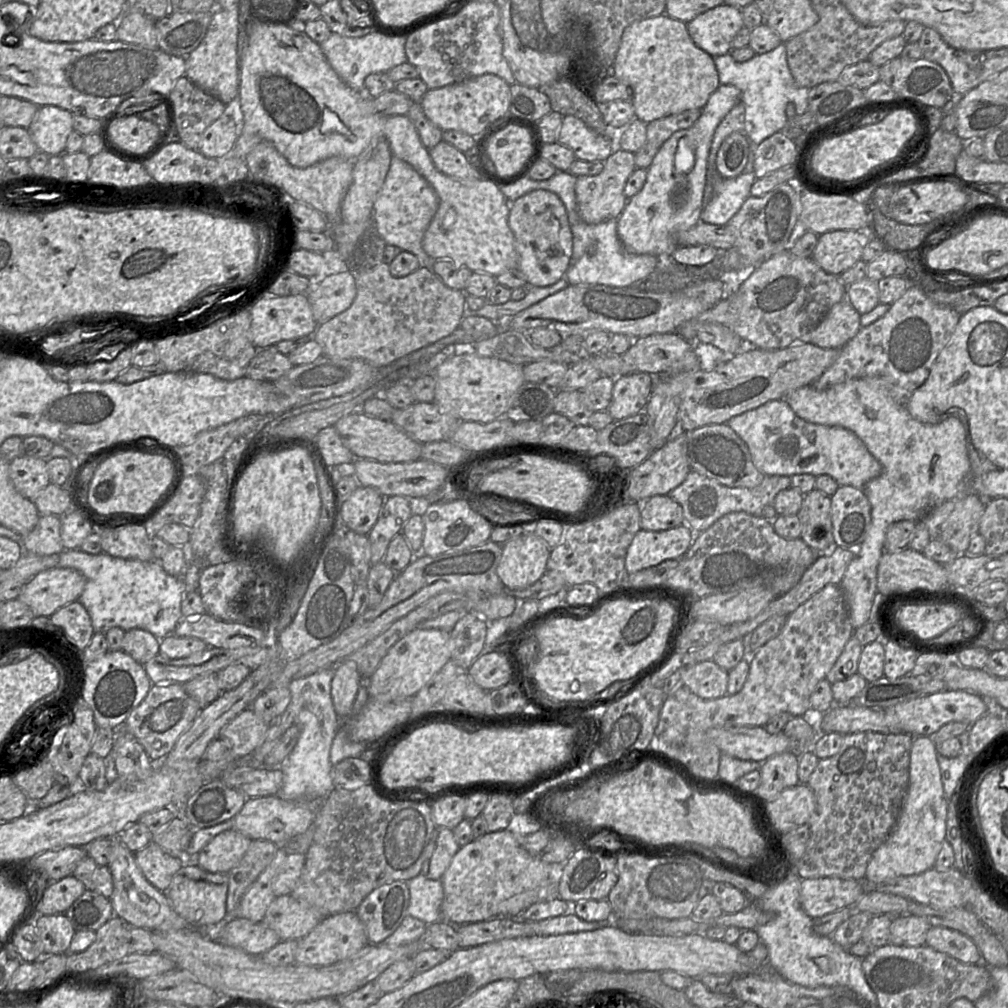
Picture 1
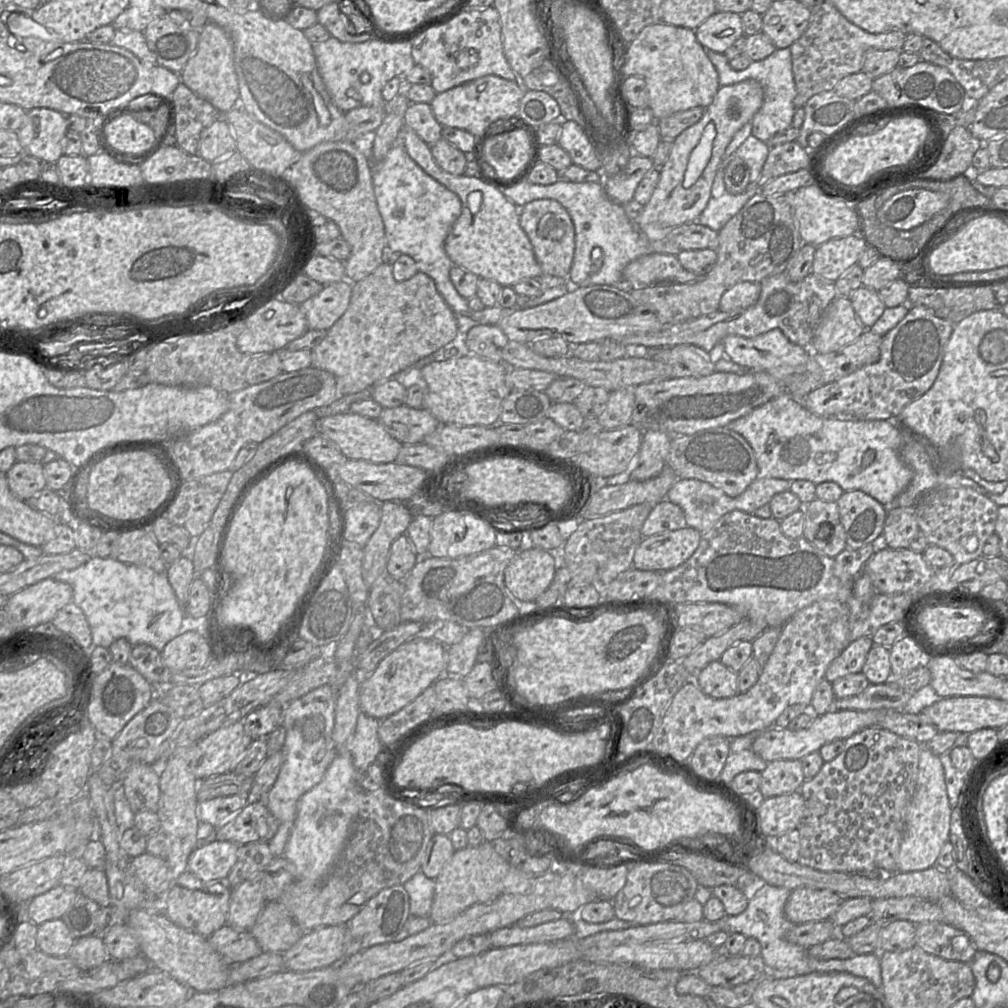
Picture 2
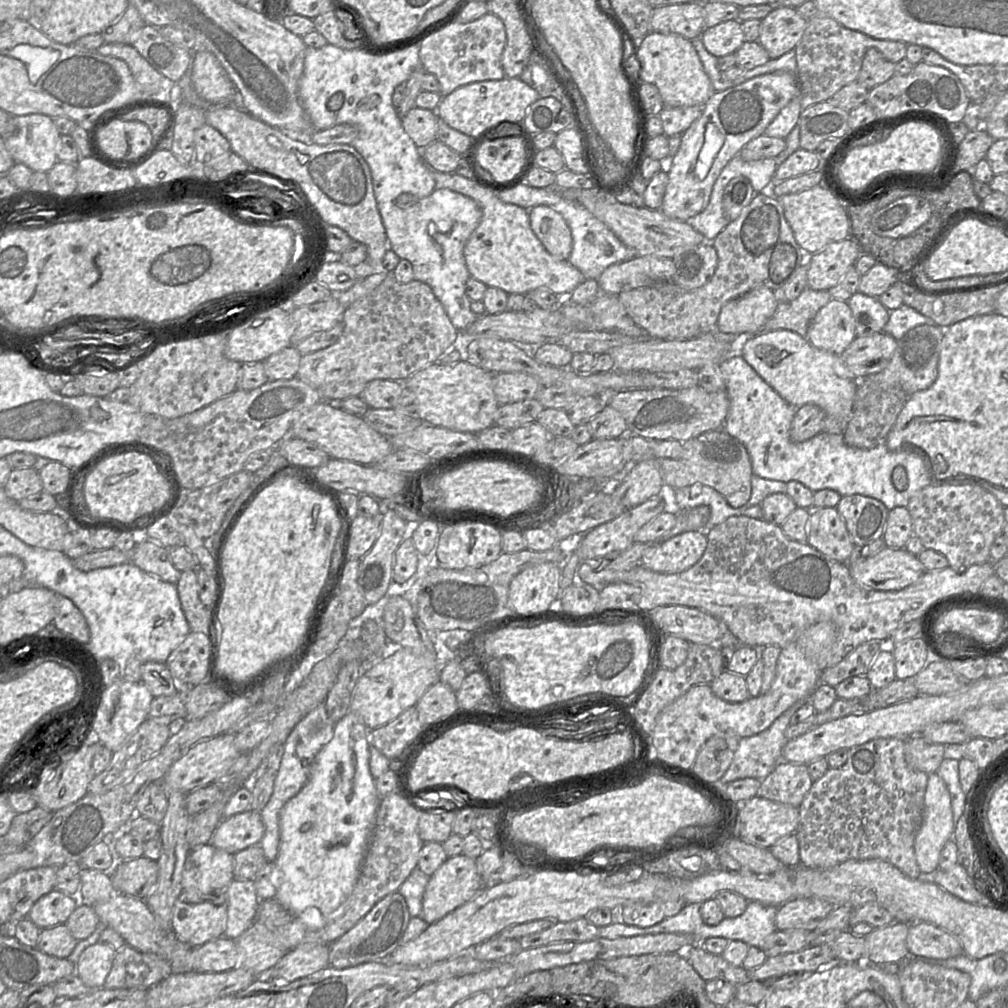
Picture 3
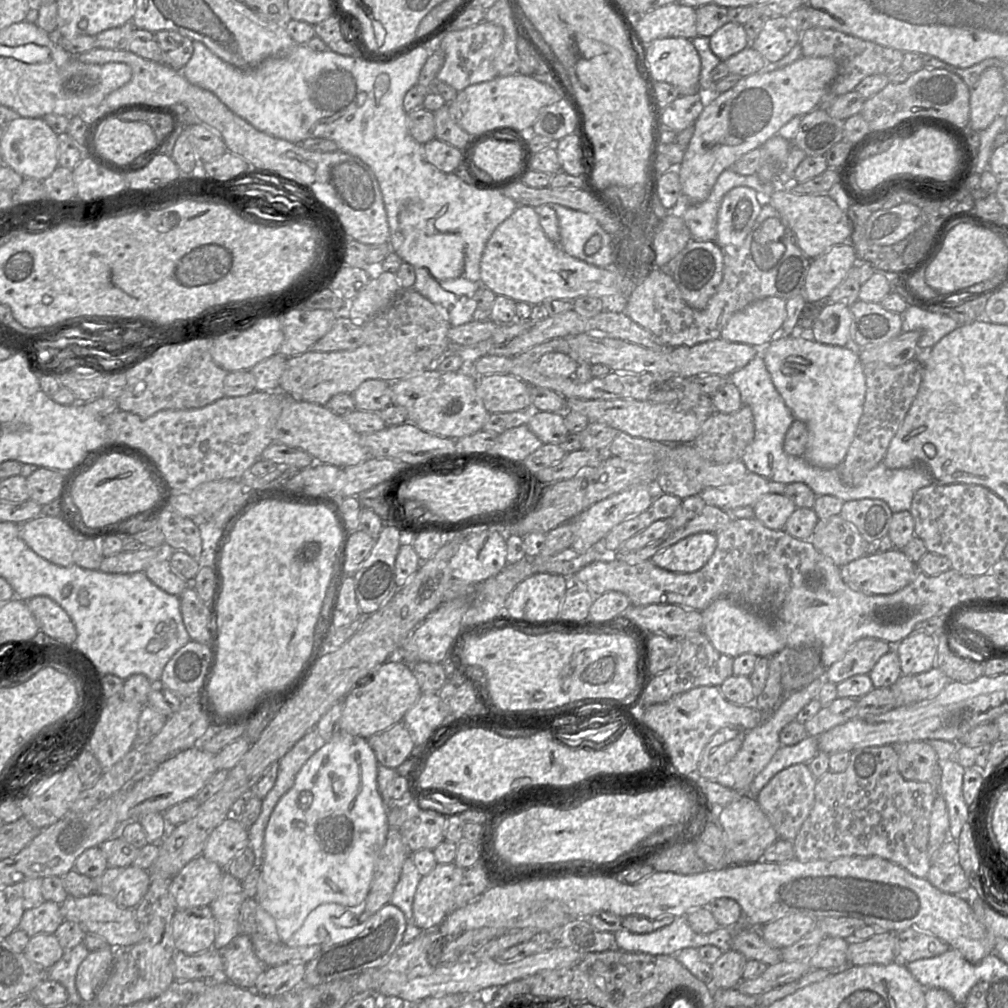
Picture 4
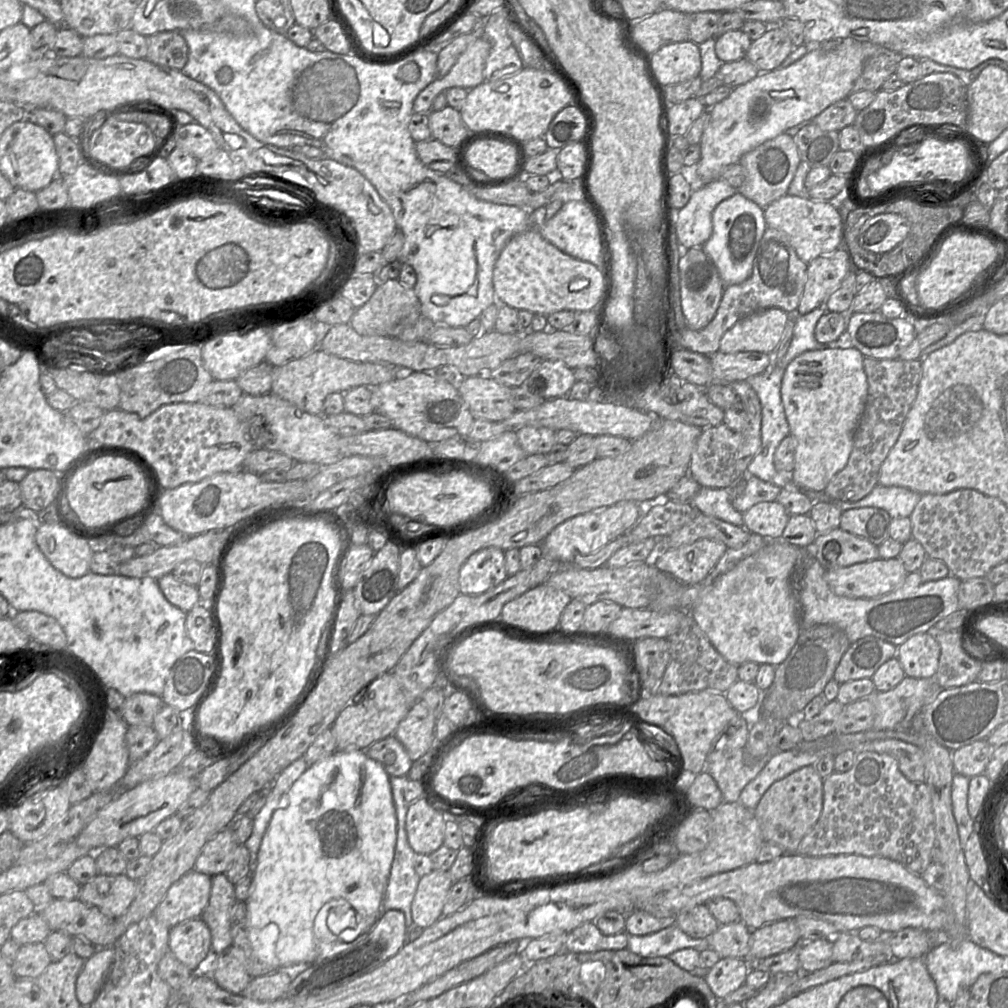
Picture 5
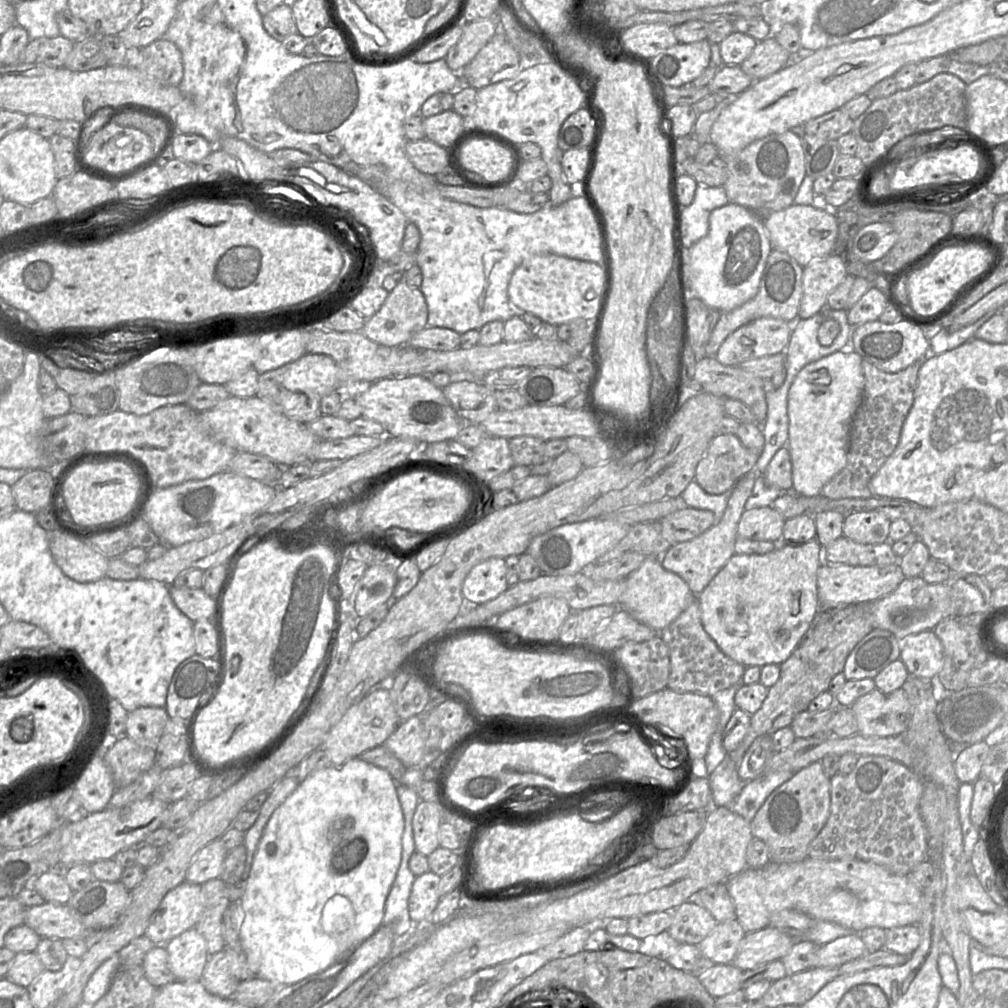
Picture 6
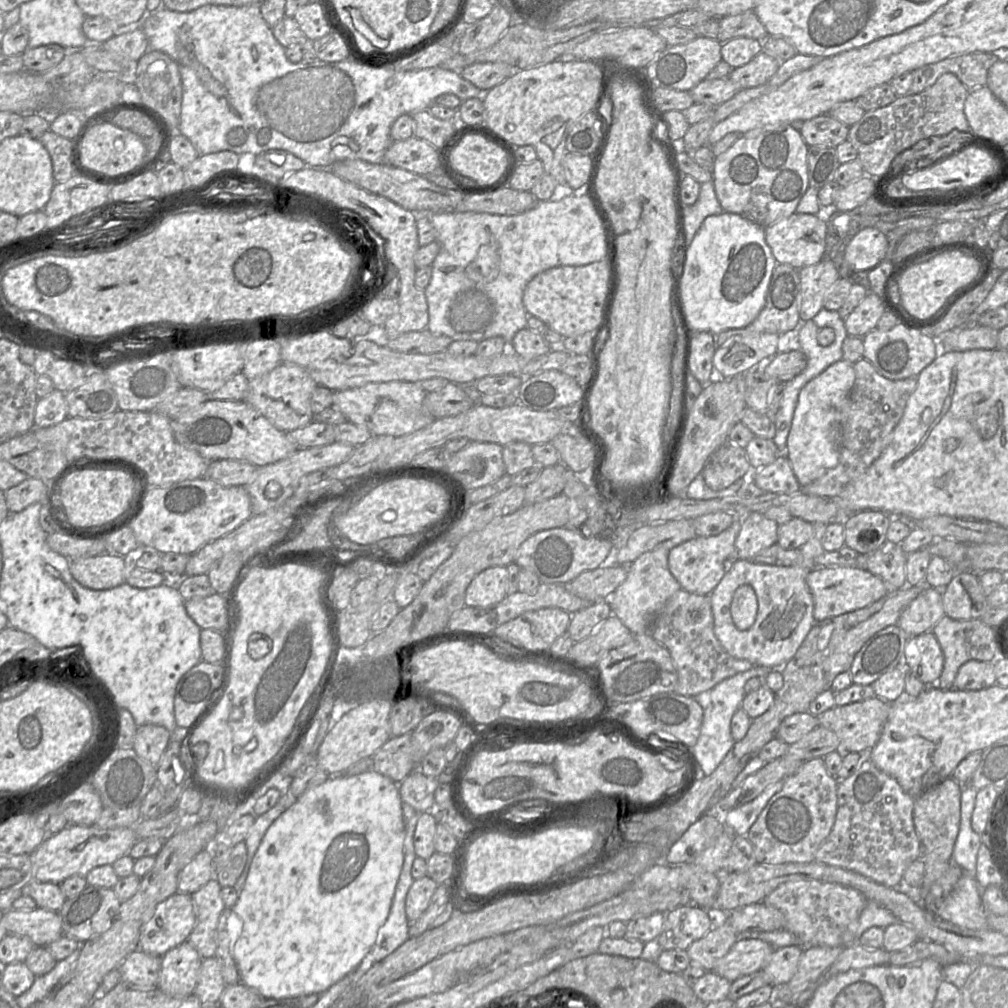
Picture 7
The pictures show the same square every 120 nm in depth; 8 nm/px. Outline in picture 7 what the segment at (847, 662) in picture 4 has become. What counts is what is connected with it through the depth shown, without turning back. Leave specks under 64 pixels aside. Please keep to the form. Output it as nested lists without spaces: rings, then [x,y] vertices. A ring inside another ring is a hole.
[[[890,625],[872,636],[857,652],[850,667],[854,684],[871,685],[904,660],[907,637],[897,625]]]

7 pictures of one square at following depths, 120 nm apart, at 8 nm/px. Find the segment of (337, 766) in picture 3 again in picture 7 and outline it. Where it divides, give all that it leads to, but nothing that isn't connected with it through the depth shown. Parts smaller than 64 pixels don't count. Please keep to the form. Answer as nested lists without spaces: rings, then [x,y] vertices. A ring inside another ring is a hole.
[[[369,771],[353,776],[329,776],[323,784],[302,794],[268,828],[253,858],[250,870],[239,895],[234,912],[243,922],[242,933],[234,945],[234,959],[240,983],[256,991],[262,998],[287,998],[327,990],[353,972],[371,950],[378,929],[385,923],[404,862],[405,825],[399,786],[391,779]]]

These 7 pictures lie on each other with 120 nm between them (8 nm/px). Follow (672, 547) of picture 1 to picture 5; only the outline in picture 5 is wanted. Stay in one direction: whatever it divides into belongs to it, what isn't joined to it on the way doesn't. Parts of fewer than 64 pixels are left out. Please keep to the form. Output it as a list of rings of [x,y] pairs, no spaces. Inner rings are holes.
[[[702,538],[677,548],[662,549],[655,567],[685,585],[697,585],[706,578],[727,548],[719,540]]]

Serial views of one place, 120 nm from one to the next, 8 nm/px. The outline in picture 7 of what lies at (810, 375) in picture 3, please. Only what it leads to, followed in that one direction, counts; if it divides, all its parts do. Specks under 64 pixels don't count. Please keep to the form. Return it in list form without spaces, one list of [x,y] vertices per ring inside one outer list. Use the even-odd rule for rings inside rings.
[[[842,359],[810,380],[799,393],[786,451],[801,487],[820,478],[839,462],[841,424],[855,377],[854,363]]]

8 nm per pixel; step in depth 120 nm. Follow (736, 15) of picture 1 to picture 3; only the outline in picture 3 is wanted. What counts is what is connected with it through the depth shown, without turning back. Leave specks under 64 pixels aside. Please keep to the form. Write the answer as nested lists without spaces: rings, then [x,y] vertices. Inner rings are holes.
[[[732,19],[705,28],[700,39],[706,50],[717,58],[735,53],[745,42],[741,23]]]

